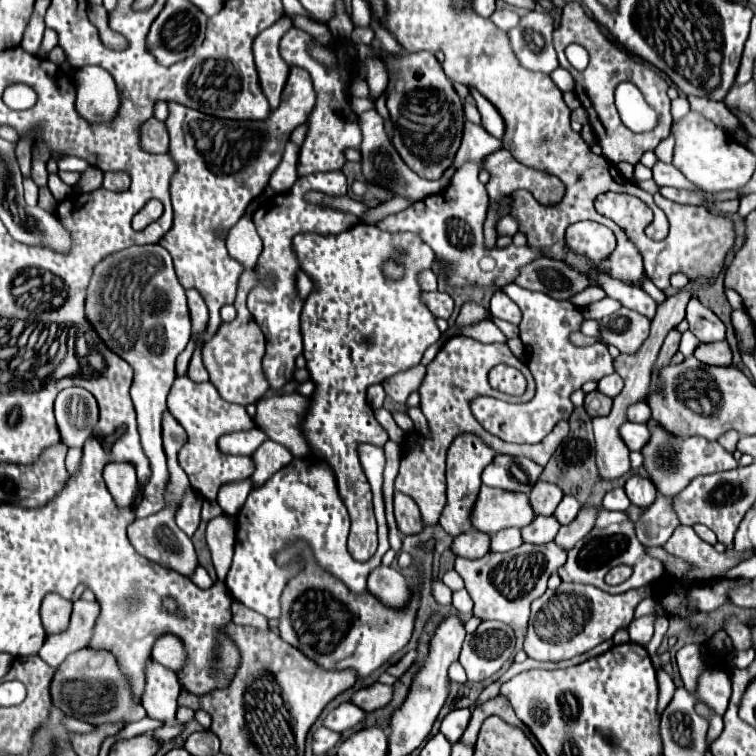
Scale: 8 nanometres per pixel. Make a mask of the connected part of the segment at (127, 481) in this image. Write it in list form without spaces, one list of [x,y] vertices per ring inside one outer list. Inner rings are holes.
[[[109,463],[103,471],[103,479],[107,483],[107,489],[115,497],[117,505],[125,507],[133,503],[137,477],[135,477],[135,467],[131,463]]]

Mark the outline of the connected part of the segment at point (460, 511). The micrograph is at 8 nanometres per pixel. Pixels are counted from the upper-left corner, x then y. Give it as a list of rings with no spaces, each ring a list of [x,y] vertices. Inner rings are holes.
[[[465,433],[461,437],[455,439],[455,443],[449,447],[447,453],[447,505],[441,513],[439,525],[451,535],[457,537],[461,533],[467,533],[473,529],[471,525],[471,513],[479,495],[479,487],[481,487],[481,471],[485,469],[485,465],[489,465],[495,457],[495,451],[489,449],[479,437]]]

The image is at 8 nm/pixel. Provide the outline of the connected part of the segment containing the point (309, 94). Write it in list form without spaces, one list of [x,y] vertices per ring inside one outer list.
[[[291,67],[281,105],[265,121],[219,119],[173,101],[169,103],[169,119],[165,125],[171,137],[169,155],[175,157],[177,173],[171,181],[173,227],[159,245],[171,253],[179,283],[203,295],[209,307],[207,337],[221,325],[219,309],[235,301],[237,279],[243,273],[243,265],[227,253],[221,233],[229,231],[245,215],[249,203],[265,191],[271,173],[279,167],[293,129],[307,121],[313,107],[315,89],[311,77],[299,67]]]

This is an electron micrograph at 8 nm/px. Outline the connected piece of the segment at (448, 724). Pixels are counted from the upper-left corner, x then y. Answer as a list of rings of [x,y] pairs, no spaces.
[[[455,709],[455,711],[451,711],[451,713],[443,719],[443,723],[441,723],[441,733],[443,733],[451,743],[455,743],[455,741],[461,739],[463,731],[467,729],[469,719],[471,719],[471,711],[469,711],[469,709]]]

